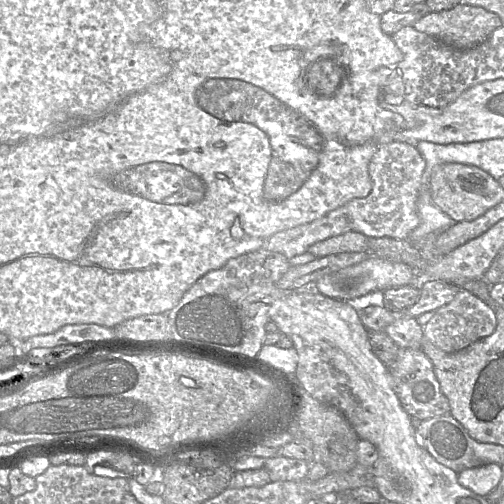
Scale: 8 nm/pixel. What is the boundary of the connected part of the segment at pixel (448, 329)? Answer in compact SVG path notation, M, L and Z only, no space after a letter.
M461 289L450 303L435 311L434 316L423 326L423 335L444 352L456 353L490 336L496 327L497 318L492 308L474 294Z

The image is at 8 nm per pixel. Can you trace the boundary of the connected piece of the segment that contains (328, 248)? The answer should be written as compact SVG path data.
M346 232L317 242L309 247L307 252L316 258L343 252L368 252L367 236L359 232Z

